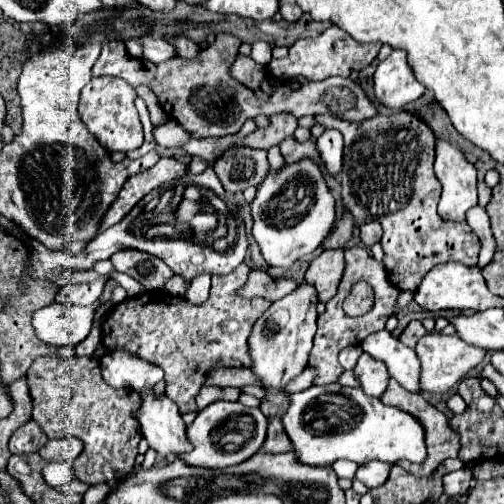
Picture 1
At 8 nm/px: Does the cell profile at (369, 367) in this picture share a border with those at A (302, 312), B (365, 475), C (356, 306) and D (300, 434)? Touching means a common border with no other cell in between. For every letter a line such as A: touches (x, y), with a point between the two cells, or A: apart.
A: apart
B: apart
C: apart
D: touches (366, 393)

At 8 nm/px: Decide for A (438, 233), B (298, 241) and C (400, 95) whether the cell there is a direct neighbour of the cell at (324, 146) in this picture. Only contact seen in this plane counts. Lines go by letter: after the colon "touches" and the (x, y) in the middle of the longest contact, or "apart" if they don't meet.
A: touches (343, 147)
B: touches (321, 168)
C: apart

